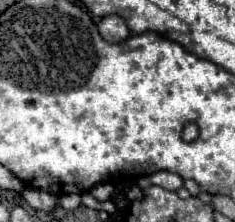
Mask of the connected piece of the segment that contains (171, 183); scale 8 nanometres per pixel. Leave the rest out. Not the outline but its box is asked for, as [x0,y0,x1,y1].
[148,170,184,190]

